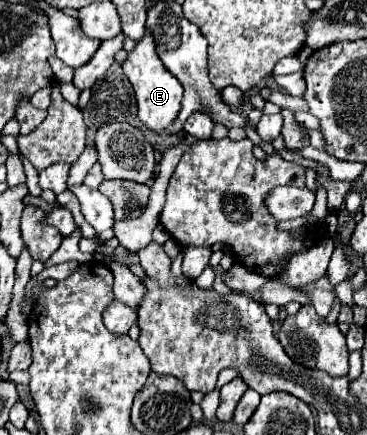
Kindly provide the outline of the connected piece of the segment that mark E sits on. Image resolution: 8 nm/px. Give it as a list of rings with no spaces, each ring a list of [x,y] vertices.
[[[150,33],[144,35],[144,39],[140,39],[136,43],[136,49],[132,53],[128,53],[128,61],[122,65],[128,81],[134,87],[136,93],[136,103],[138,103],[138,119],[150,129],[150,131],[164,131],[168,129],[174,119],[180,113],[182,107],[182,95],[184,95],[184,87],[182,83],[178,83],[178,79],[174,75],[170,75],[170,71],[166,71],[166,67],[162,67],[162,61],[158,59],[156,53],[156,45]]]

